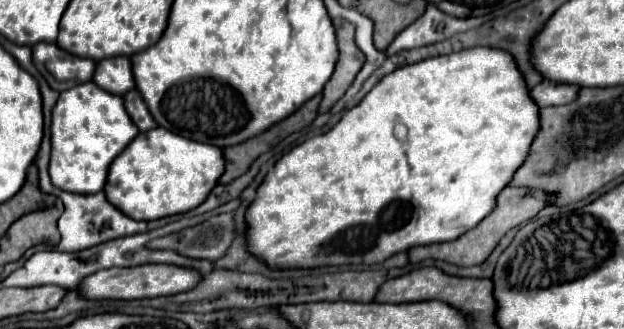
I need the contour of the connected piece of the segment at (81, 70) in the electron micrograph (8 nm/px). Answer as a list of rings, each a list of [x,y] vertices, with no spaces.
[[[39,42],[33,46],[33,62],[47,80],[47,84],[57,92],[93,80],[97,66],[95,60],[73,56],[57,44],[49,42]]]

